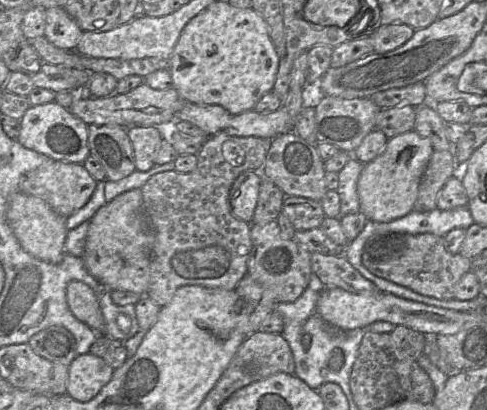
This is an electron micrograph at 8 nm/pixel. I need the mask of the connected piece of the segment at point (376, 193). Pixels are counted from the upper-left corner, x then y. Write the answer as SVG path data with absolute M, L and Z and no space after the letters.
M414 129L389 139L379 155L364 164L357 182L360 212L367 220L388 223L413 210L421 178L434 152L433 146Z

